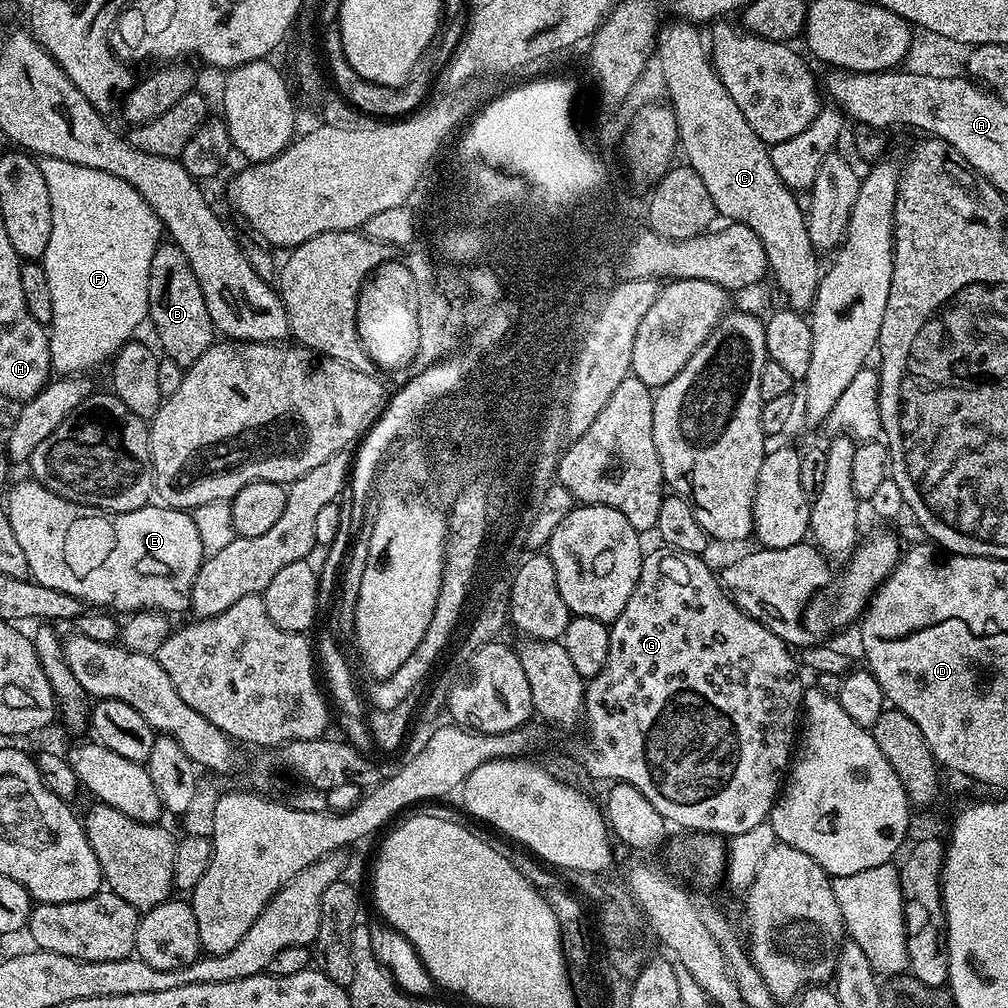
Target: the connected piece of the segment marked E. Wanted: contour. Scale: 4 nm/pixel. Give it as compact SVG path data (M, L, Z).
M25 478L25 480L18 481L16 485L14 484L7 489L7 491L9 490L8 501L6 501L8 517L10 518L10 526L14 529L15 536L18 537L18 543L22 545L22 550L26 554L28 576L35 583L42 586L50 586L50 590L60 590L62 594L70 594L74 598L83 600L85 605L91 606L93 609L111 610L116 614L121 614L120 612L131 614L139 612L143 608L151 608L155 611L168 614L171 613L171 608L187 609L189 607L194 578L198 574L200 563L204 561L205 557L202 550L202 541L198 538L198 530L194 526L194 518L191 511L183 508L170 508L161 506L156 502L149 502L144 508L139 508L133 512L103 512L102 509L95 508L94 506L70 502L66 498L62 498L58 494L46 490L46 486L42 486L38 481L31 478Z

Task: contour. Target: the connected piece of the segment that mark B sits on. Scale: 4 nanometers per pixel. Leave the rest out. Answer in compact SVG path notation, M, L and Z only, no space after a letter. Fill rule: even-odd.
M161 243L150 262L148 320L164 347L163 355L178 362L180 368L189 368L214 343L212 319L202 298L202 286L186 262L186 254L176 244Z

